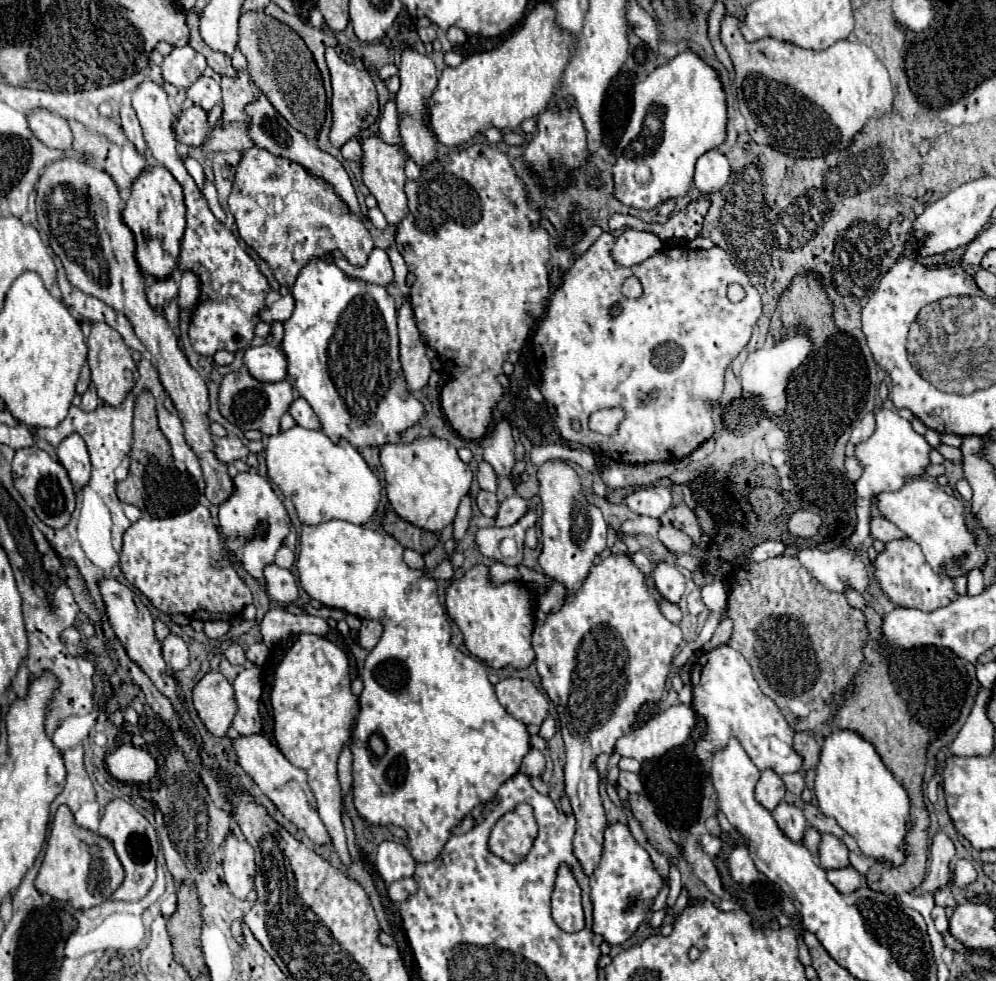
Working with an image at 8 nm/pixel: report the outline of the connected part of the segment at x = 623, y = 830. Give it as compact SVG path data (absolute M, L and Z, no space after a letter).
M614 822L606 826L600 862L590 876L590 888L594 904L594 932L600 934L610 946L624 944L644 922L646 912L662 888L662 876L652 864L650 854L634 840L626 824Z

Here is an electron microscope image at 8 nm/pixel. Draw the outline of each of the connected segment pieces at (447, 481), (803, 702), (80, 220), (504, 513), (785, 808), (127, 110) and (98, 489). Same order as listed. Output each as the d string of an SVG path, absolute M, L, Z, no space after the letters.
M420 436L410 444L384 444L380 448L380 464L386 480L386 496L394 512L418 528L432 532L442 532L446 524L452 524L462 496L472 486L470 466L460 460L448 440L438 436Z
M778 556L758 564L748 564L734 570L738 586L728 598L728 618L734 620L730 646L744 654L754 670L754 678L762 692L776 702L784 718L794 730L812 730L826 738L832 734L828 724L828 700L834 692L844 690L862 662L862 646L866 644L866 618L858 608L852 608L844 594L826 590L818 580L800 566L798 558Z
M60 158L46 166L38 184L38 222L48 234L54 254L62 260L68 280L88 296L96 296L108 306L122 312L134 326L136 336L154 358L158 378L174 402L182 422L188 446L200 458L206 478L206 498L220 506L234 492L228 464L214 454L214 436L208 420L208 390L202 376L188 364L188 358L178 346L162 308L152 308L146 300L146 278L136 264L136 242L132 230L122 220L122 198L116 182L100 168L76 158Z
M512 494L510 498L506 498L500 504L500 510L498 510L498 516L496 516L496 526L512 526L526 512L528 512L528 502L522 496Z
M780 802L776 808L774 808L774 818L778 822L778 826L782 828L782 832L792 838L792 840L802 840L804 836L804 830L806 830L806 818L804 818L804 812L794 806L794 804L788 804L788 802Z
M122 106L120 108L120 124L122 124L122 130L126 134L126 138L136 146L136 150L140 154L146 154L146 142L142 138L142 130L140 130L140 122L136 118L136 112L130 108L130 106Z
M130 390L128 396L124 398L124 402L120 406L108 406L102 404L100 408L96 408L94 412L84 412L78 406L70 406L68 416L54 428L36 428L36 434L40 438L46 438L52 446L58 446L68 434L78 432L82 434L82 438L86 440L88 452L90 452L90 460L92 460L92 476L90 476L90 488L104 500L104 504L110 508L112 512L112 546L116 552L122 552L122 536L124 532L130 528L130 520L124 516L124 508L122 502L116 496L116 478L114 478L114 470L118 468L120 460L130 452L130 444L132 444L132 406L134 406L136 394Z

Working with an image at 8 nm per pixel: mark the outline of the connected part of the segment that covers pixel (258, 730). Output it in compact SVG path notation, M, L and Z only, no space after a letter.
M252 666L250 670L244 670L242 674L238 674L232 686L238 702L238 714L232 726L240 736L262 734L262 718L258 714L262 694L262 668Z

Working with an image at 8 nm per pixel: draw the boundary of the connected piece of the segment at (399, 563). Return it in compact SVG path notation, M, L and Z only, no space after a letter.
M328 520L324 524L316 524L316 526L302 526L302 534L300 534L300 556L298 556L298 578L302 588L308 592L310 598L322 602L328 608L338 608L344 610L348 614L356 615L362 620L380 620L384 626L384 634L380 638L380 642L370 650L366 662L364 662L364 672L362 672L362 682L364 682L364 690L360 696L360 714L356 720L356 728L354 728L354 738L352 738L352 754L354 754L354 762L352 762L352 776L354 776L354 806L358 810L358 814L368 820L370 824L394 824L406 830L408 834L408 844L410 844L410 852L418 862L432 862L440 850L444 848L444 844L448 842L448 838L452 836L452 830L464 820L464 816L468 812L472 812L476 806L488 802L496 790L510 780L520 764L522 758L528 754L530 750L530 736L526 732L526 726L522 722L518 722L516 718L512 718L504 706L498 702L496 694L494 694L494 686L488 680L488 672L484 668L484 664L464 652L460 652L456 646L450 644L450 624L444 616L444 608L438 602L438 592L436 592L436 580L434 578L424 578L420 570L412 570L406 566L406 562L402 560L402 552L404 548L388 534L384 532L376 532L370 530L366 526L356 526L352 522L346 520Z

